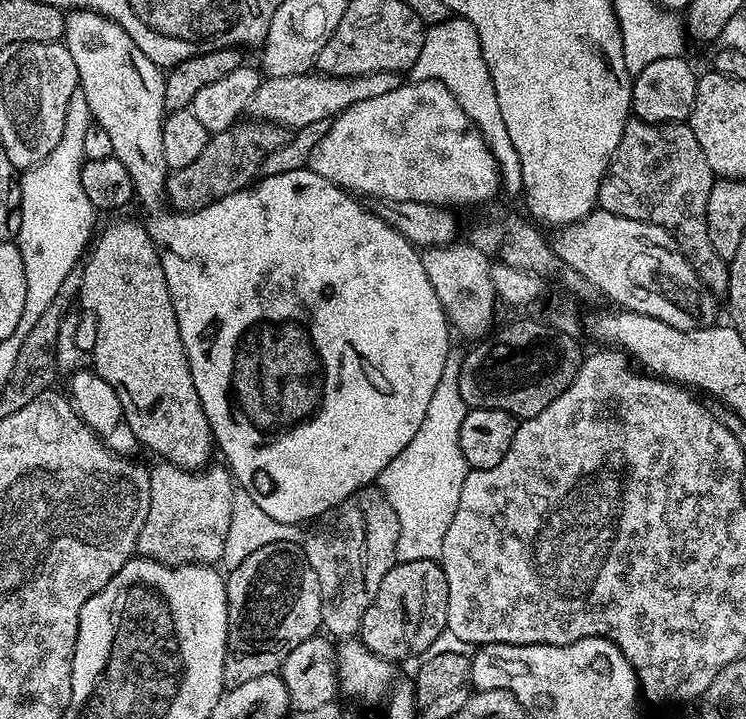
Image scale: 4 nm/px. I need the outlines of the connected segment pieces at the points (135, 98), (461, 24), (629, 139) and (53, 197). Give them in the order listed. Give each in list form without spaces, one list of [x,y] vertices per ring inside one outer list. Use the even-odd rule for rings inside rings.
[[[72,10],[64,17],[64,39],[70,50],[70,58],[74,58],[74,66],[78,70],[80,79],[78,88],[84,92],[84,100],[92,111],[95,123],[106,134],[110,134],[110,146],[112,154],[119,158],[122,166],[130,170],[130,178],[134,182],[136,191],[135,199],[144,203],[145,213],[162,214],[165,211],[164,182],[168,179],[170,171],[162,154],[162,126],[166,109],[164,107],[164,78],[165,73],[138,46],[134,46],[134,38],[118,26],[110,18],[106,18],[97,12],[87,10]]]
[[[459,18],[440,20],[424,33],[422,51],[418,53],[418,62],[410,70],[412,80],[437,80],[458,98],[466,114],[482,134],[490,154],[494,154],[496,165],[500,171],[500,183],[503,191],[519,197],[524,190],[522,182],[522,162],[518,158],[518,150],[514,150],[514,142],[510,142],[510,134],[506,130],[506,122],[502,122],[502,109],[498,107],[498,94],[494,94],[494,82],[490,78],[490,70],[486,66],[486,58],[482,58],[482,46],[478,42],[478,30],[470,26],[470,22]],[[469,80],[477,83],[476,88],[469,85]]]
[[[632,118],[624,125],[616,152],[608,161],[596,203],[599,211],[641,220],[666,230],[673,241],[676,239],[675,247],[690,262],[694,274],[698,274],[705,288],[720,298],[728,291],[729,261],[724,260],[718,250],[714,250],[706,230],[706,202],[710,200],[713,183],[714,173],[710,170],[710,162],[706,162],[706,154],[702,154],[702,146],[698,146],[698,138],[694,138],[694,130],[687,123],[652,123]]]
[[[65,138],[42,163],[27,169],[21,177],[20,223],[16,227],[16,245],[20,253],[76,252],[83,257],[96,228],[96,209],[81,184],[84,154],[82,139]]]

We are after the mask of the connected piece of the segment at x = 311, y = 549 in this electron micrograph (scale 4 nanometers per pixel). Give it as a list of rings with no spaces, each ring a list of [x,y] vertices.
[[[379,486],[359,488],[350,498],[338,502],[328,512],[323,512],[315,520],[303,537],[302,543],[306,558],[310,558],[310,566],[314,574],[318,574],[320,593],[322,594],[322,625],[329,637],[352,636],[360,631],[362,614],[366,614],[366,606],[374,602],[374,594],[378,594],[378,586],[382,586],[382,578],[386,578],[386,570],[397,563],[396,547],[398,546],[398,518]]]

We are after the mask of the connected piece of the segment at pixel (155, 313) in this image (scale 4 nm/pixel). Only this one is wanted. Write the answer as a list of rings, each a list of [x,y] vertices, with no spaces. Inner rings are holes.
[[[116,220],[91,241],[90,251],[82,264],[84,281],[80,284],[80,300],[84,308],[96,319],[96,337],[92,340],[91,367],[118,394],[124,407],[124,423],[134,430],[137,441],[160,455],[161,461],[177,464],[180,468],[199,470],[214,456],[212,426],[202,408],[195,389],[194,378],[188,365],[188,355],[182,346],[182,334],[178,330],[178,318],[166,286],[166,274],[162,270],[156,244],[150,238],[147,227],[136,220]]]

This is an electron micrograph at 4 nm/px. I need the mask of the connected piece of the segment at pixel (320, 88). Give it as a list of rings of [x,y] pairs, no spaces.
[[[268,76],[261,79],[260,89],[254,94],[250,112],[257,121],[279,124],[288,130],[305,128],[310,122],[327,120],[344,112],[351,104],[363,100],[366,95],[363,76]]]

